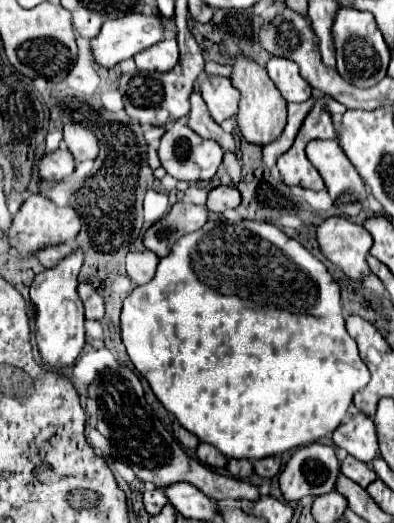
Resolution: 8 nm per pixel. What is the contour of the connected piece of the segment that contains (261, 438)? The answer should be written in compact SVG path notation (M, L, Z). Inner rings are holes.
M208 220L202 230L182 236L172 246L172 252L160 260L156 276L148 284L134 288L134 292L124 300L120 320L122 342L128 350L128 356L136 370L148 380L156 398L164 404L166 410L170 410L178 418L178 422L186 430L196 434L202 442L216 446L226 458L258 460L318 442L322 436L332 434L340 426L348 412L348 406L352 404L354 394L370 382L370 372L358 356L354 338L346 332L344 326L340 286L328 274L326 266L318 258L314 258L298 240L286 236L280 228L266 222Z

